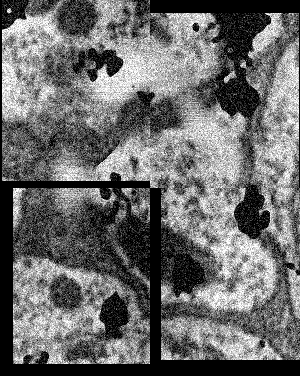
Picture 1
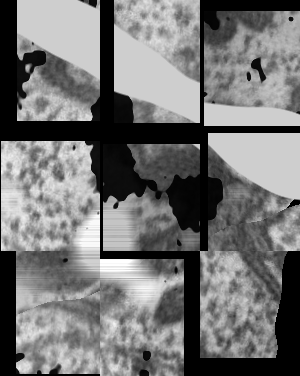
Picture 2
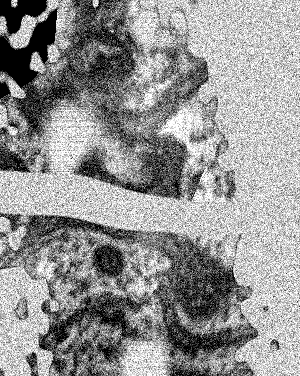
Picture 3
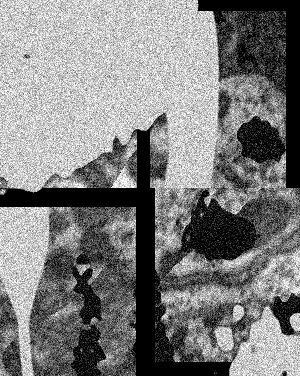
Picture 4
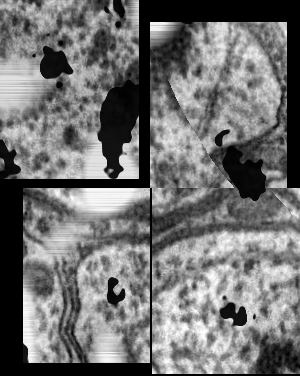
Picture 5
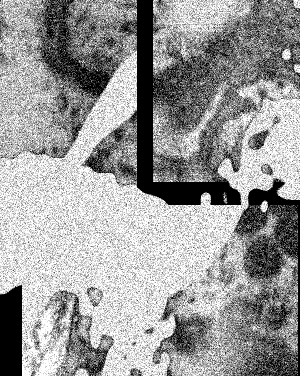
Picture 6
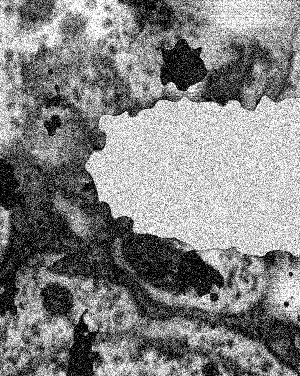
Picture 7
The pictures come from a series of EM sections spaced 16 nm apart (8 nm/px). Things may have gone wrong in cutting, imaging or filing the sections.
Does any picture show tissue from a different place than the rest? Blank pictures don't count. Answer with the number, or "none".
5

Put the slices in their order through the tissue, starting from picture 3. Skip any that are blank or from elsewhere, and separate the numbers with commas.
3, 7, 4, 1, 6, 2

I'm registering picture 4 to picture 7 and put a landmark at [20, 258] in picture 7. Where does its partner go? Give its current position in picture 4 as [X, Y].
[281, 82]

